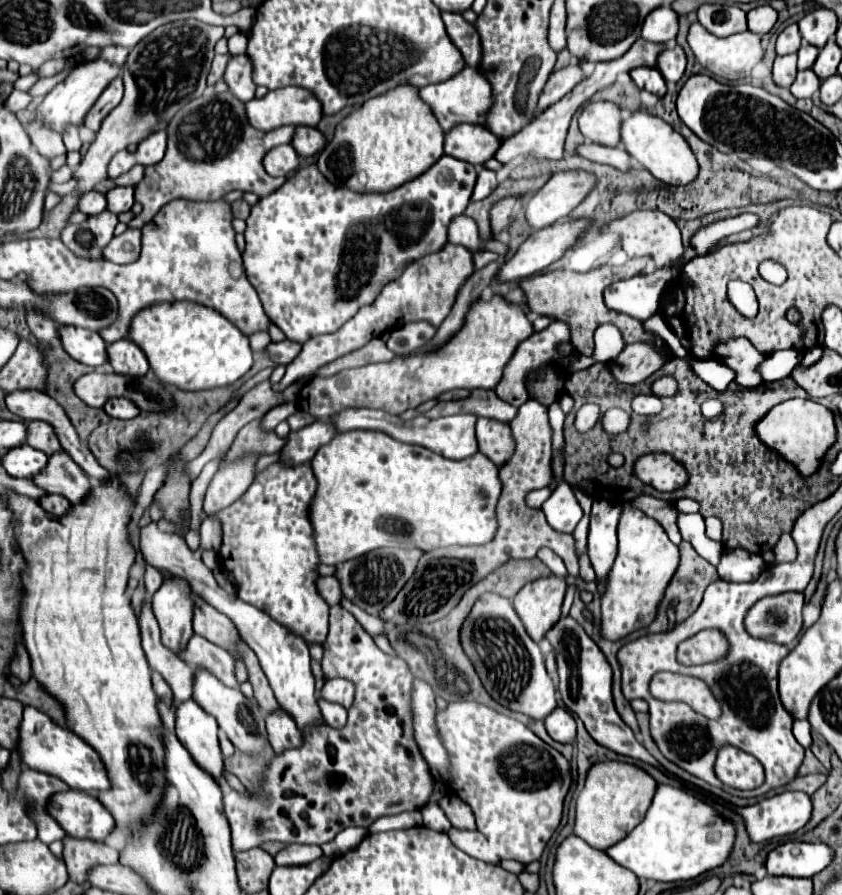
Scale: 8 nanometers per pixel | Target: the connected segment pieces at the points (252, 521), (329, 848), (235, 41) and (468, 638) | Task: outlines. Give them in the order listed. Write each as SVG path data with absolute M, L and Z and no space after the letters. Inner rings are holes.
M281 462L269 464L263 472L257 474L255 482L249 490L235 500L231 506L213 514L223 528L223 542L219 548L221 566L235 576L237 596L247 604L253 604L267 612L273 620L287 624L287 628L295 628L309 644L321 642L327 636L327 616L329 604L317 590L317 568L321 566L317 546L315 546L315 528L309 518L311 502L317 492L317 480L309 464L299 466L283 466Z
M345 828L341 830L331 842L323 844L323 854L325 856L337 856L337 854L343 854L343 852L349 852L351 848L355 848L359 844L359 840L363 840L363 836L367 834L367 828Z
M233 34L231 40L229 40L229 54L235 56L235 54L245 54L247 50L247 36L245 34Z
M483 594L463 624L463 648L467 656L471 656L471 662L493 700L537 720L543 720L549 714L545 718L549 736L557 742L575 740L575 720L565 708L555 708L557 700L553 704L553 682L545 670L541 648L525 632L511 600Z

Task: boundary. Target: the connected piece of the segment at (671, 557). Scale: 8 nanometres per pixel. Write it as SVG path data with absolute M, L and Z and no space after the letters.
M625 504L623 516L619 520L619 554L615 558L613 568L607 574L607 580L605 580L607 590L601 594L601 636L611 642L617 642L631 632L649 626L655 618L659 600L663 598L663 592L665 592L671 576L675 574L677 564L679 564L679 548L667 538L661 524L657 520L645 516L641 510Z

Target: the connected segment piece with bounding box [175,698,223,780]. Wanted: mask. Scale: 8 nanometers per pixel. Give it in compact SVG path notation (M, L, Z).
M193 698L177 702L177 738L191 752L193 760L217 780L223 772L223 754L217 740L217 722Z

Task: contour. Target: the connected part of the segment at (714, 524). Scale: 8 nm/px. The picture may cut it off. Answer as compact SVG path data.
M711 516L711 518L705 518L705 526L707 526L705 534L707 534L711 540L721 542L721 522L719 522L715 516Z

